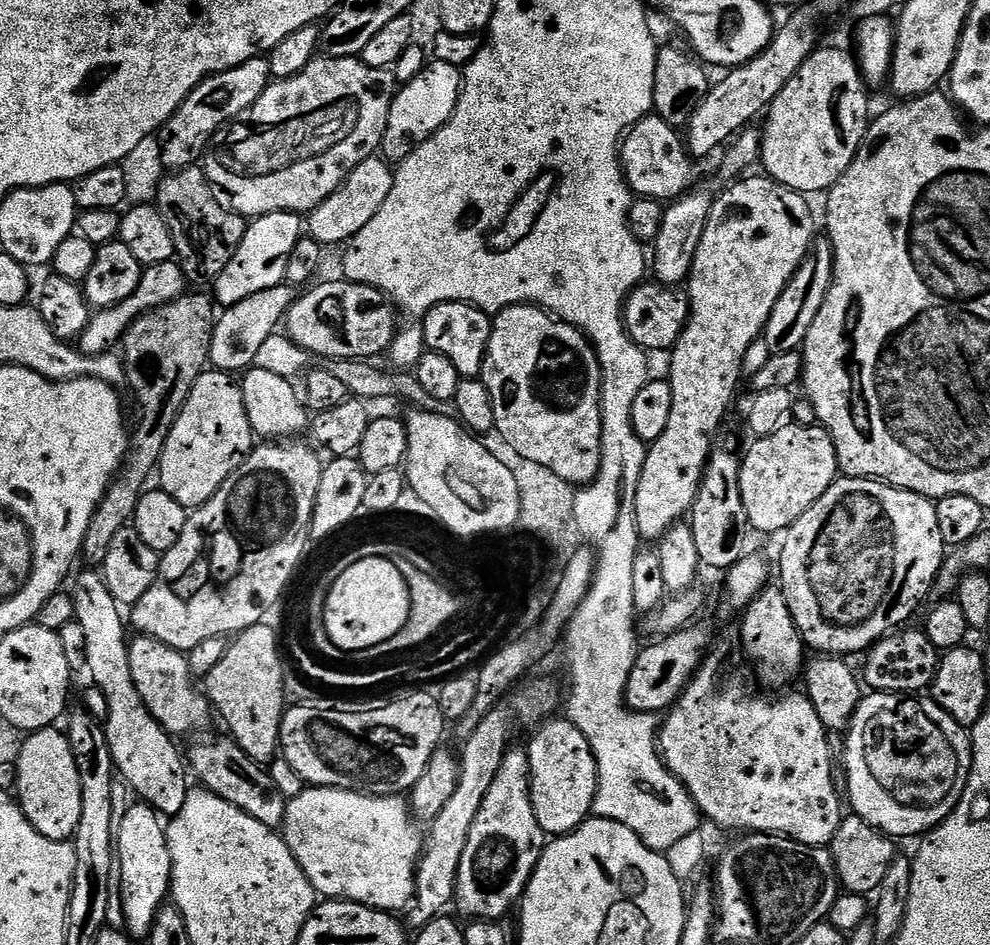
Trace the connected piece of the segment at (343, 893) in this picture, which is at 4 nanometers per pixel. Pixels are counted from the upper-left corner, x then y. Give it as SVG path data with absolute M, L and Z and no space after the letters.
M308 786L287 801L283 838L321 897L352 900L393 914L411 900L413 903L418 892L416 869L426 836L412 821L409 805L400 798Z

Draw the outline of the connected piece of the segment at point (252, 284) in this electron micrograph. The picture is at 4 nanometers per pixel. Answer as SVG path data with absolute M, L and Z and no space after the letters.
M271 212L255 217L240 236L232 261L220 271L221 305L231 306L274 286L285 283L287 263L296 243L302 238L302 220L295 212Z

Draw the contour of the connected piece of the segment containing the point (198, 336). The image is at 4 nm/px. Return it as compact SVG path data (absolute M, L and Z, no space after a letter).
M185 294L140 316L125 332L121 360L124 364L125 383L132 388L138 402L138 424L134 424L132 428L125 470L113 479L88 527L82 549L83 560L90 563L87 565L94 568L103 565L113 534L125 527L126 517L129 519L135 515L137 502L146 486L144 484L151 470L153 473L159 465L165 438L193 383L209 361L215 324L216 309L214 310L211 300L204 294Z

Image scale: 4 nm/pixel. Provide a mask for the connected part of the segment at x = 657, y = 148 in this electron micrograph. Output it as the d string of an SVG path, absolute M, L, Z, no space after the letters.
M657 114L645 116L628 130L621 141L620 160L625 180L635 195L672 202L695 185L693 159L676 131Z

